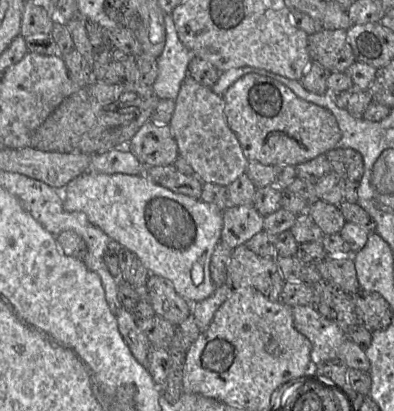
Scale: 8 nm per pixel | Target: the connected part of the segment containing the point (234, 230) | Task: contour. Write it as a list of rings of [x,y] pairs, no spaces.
[[[228,205],[223,211],[221,241],[230,248],[245,245],[263,230],[264,217],[254,206]]]

